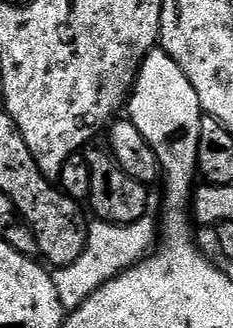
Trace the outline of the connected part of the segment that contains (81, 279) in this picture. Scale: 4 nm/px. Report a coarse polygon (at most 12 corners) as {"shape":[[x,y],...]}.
{"shape":[[88,227],[83,256],[52,271],[66,311],[149,257],[149,234]]}

